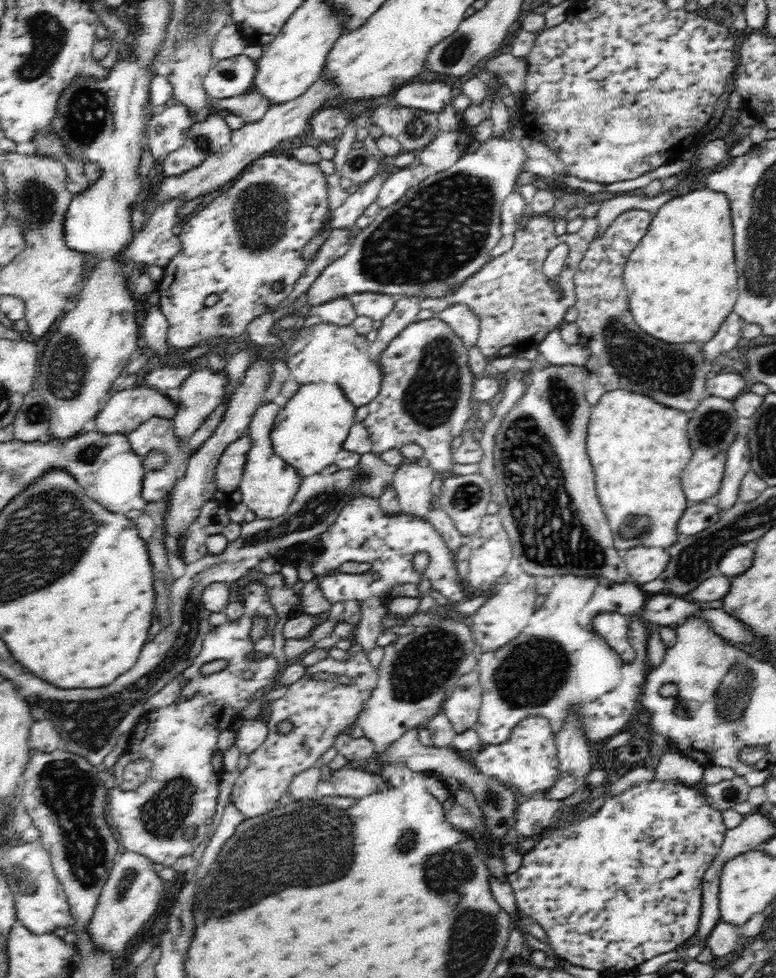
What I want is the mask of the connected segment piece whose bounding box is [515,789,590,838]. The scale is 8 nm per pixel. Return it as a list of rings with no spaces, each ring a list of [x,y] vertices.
[[[581,789],[573,794],[572,797],[564,798],[564,800],[548,800],[530,798],[517,806],[516,832],[518,836],[524,838],[536,838],[540,834],[546,833],[550,829],[550,820],[556,810],[563,806],[574,806],[576,804],[586,803],[589,790]]]

